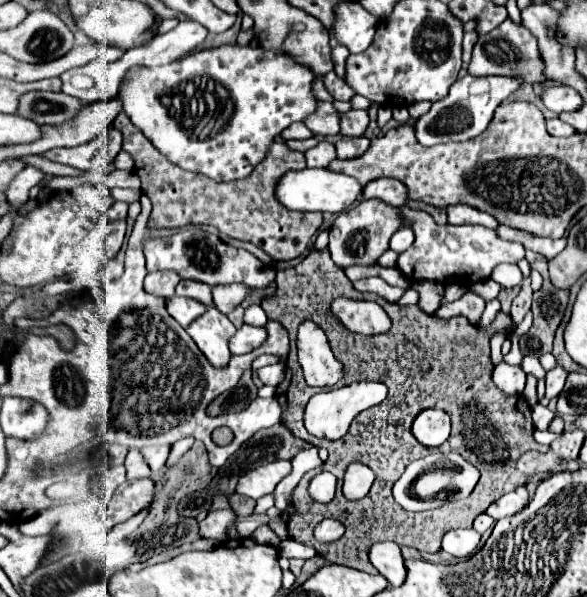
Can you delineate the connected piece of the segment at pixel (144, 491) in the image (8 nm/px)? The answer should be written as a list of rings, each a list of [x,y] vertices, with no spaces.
[[[152,479],[130,481],[126,487],[120,487],[106,507],[112,523],[126,521],[134,513],[148,507],[152,501],[152,495],[154,495],[154,481]]]

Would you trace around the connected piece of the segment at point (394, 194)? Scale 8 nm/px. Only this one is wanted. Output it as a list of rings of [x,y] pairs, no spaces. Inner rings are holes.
[[[382,177],[378,181],[370,181],[362,189],[364,199],[380,199],[394,207],[406,203],[406,193],[408,193],[406,187],[398,179],[386,179],[386,177]]]

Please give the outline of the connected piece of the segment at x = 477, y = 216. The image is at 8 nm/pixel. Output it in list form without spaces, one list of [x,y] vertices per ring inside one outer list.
[[[448,205],[446,213],[448,213],[448,223],[452,223],[452,225],[478,223],[478,225],[484,225],[484,227],[490,227],[490,229],[498,227],[498,221],[492,215],[478,211],[474,207],[468,207],[468,205]]]

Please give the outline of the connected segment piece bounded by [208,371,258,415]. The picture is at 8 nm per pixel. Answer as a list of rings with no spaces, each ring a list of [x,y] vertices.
[[[246,371],[234,389],[218,395],[208,405],[208,413],[218,415],[218,413],[228,413],[228,411],[242,411],[246,409],[246,405],[250,405],[250,401],[256,399],[256,391],[258,389],[252,383],[252,373]]]

